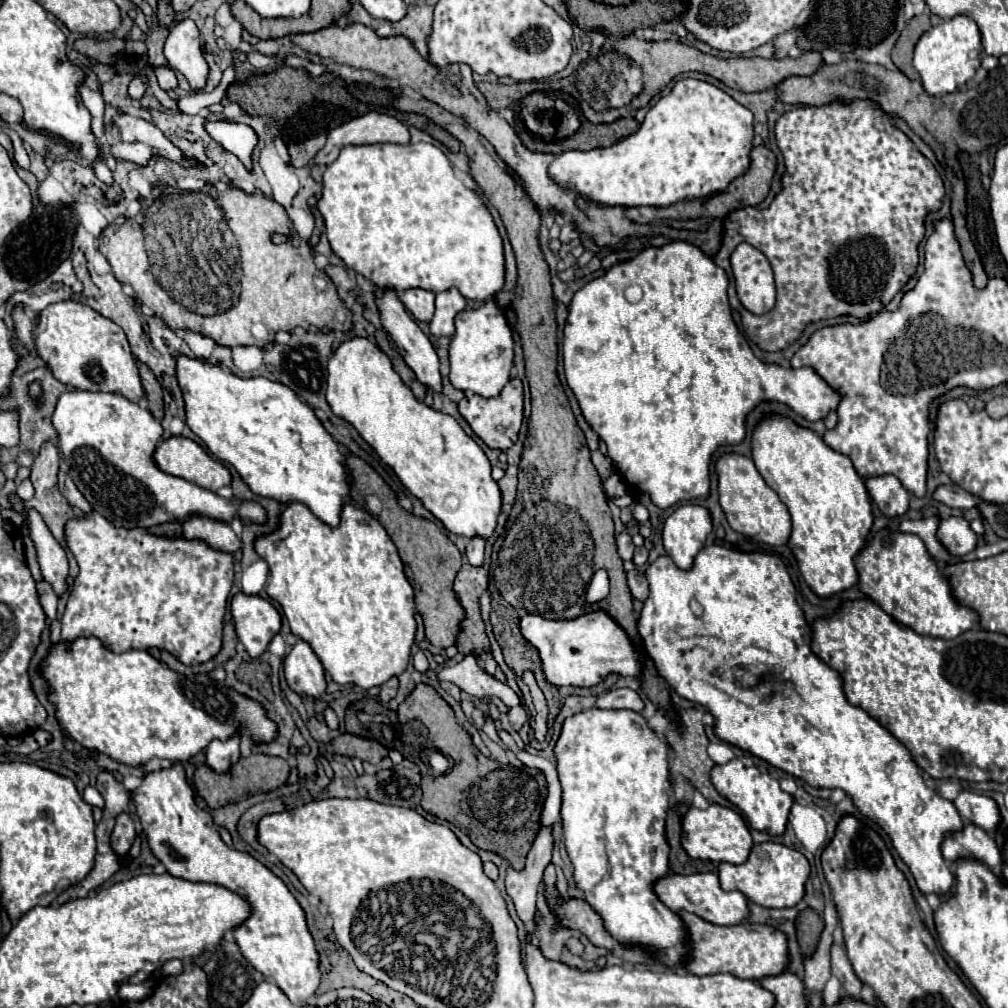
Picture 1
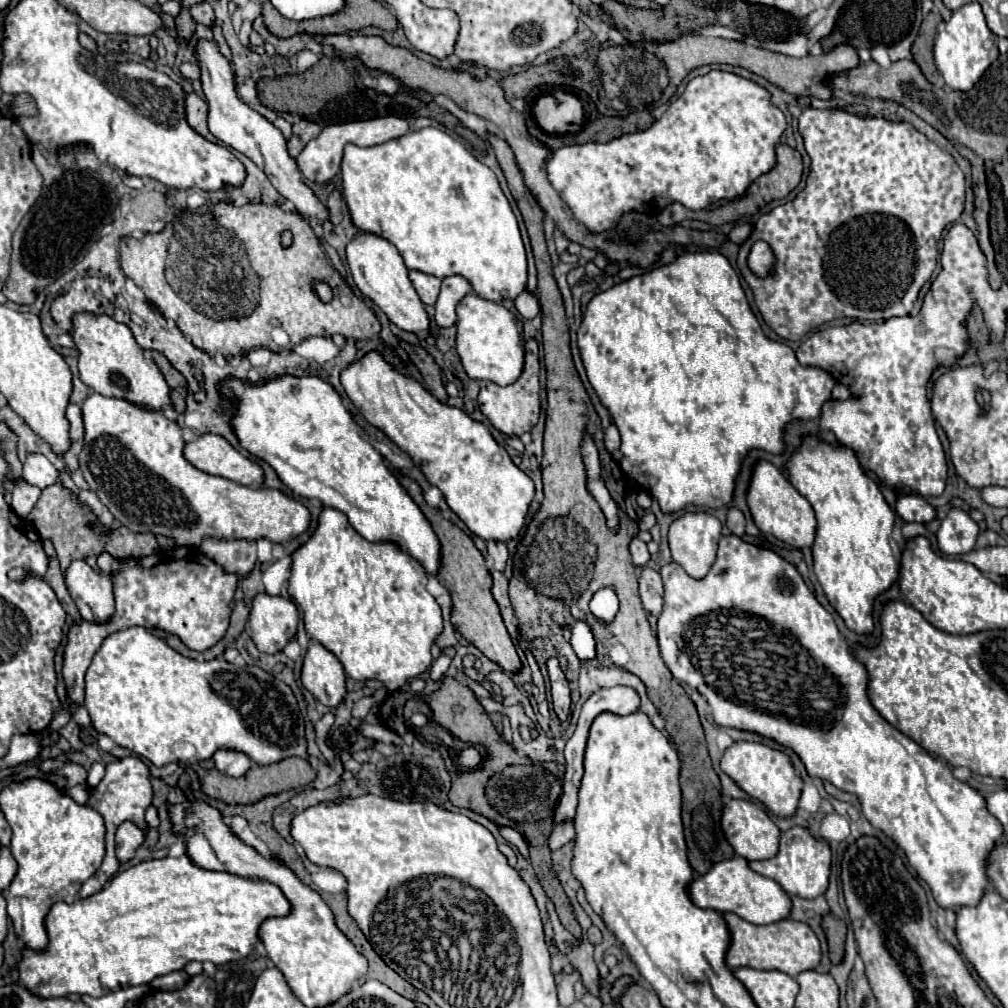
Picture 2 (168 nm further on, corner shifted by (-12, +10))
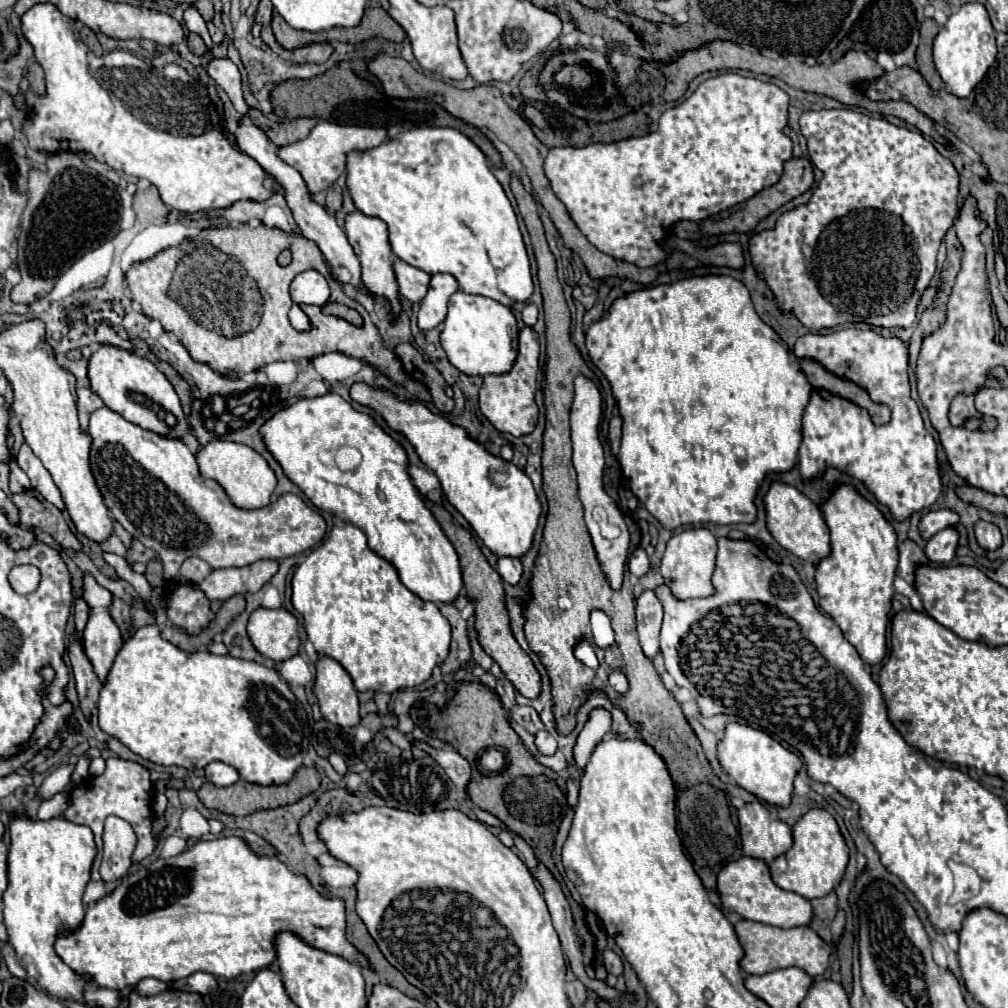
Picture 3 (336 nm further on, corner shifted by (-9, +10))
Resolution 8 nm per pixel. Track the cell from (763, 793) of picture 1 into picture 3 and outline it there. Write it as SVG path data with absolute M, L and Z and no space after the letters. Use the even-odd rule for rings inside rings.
M728 723L724 729L724 739L718 743L718 761L724 767L724 771L748 793L756 795L758 799L770 805L778 807L790 805L792 783L798 769L802 767L802 761L798 759L796 753L782 747L764 731L740 723Z

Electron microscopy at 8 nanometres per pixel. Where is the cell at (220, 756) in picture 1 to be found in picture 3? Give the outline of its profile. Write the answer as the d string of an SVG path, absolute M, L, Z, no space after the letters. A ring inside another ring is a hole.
M220 761L210 763L204 771L206 771L206 781L210 781L216 787L234 785L240 779L240 775L238 775L238 771L234 767L230 767L226 763L220 763Z

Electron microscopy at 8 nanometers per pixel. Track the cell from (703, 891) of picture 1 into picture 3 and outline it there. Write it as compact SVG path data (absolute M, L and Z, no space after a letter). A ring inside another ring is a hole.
M740 857L738 861L728 863L720 873L718 873L718 893L720 901L724 907L740 913L744 919L774 925L774 927L800 927L800 925L810 925L812 921L812 905L808 899L780 889L772 877L770 869L762 859L754 857Z

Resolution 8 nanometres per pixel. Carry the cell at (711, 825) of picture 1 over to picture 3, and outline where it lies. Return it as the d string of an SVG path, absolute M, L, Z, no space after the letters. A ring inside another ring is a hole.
M760 801L738 809L738 819L744 855L770 863L792 847L792 827L780 819L770 819L770 811Z

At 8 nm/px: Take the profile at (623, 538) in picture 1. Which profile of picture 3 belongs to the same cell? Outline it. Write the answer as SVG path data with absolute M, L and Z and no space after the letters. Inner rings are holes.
M638 547L638 549L630 555L630 559L628 559L628 569L630 569L630 573L632 573L634 577L642 577L642 575L648 573L650 561L648 561L648 555L646 555L646 551L644 551L642 547Z

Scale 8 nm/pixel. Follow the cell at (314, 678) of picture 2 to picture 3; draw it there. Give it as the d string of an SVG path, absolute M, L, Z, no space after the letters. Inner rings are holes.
M320 657L316 663L314 695L318 697L318 705L320 705L324 719L328 719L330 723L340 725L340 727L354 727L360 723L358 691L352 685L352 677L346 673L346 669L338 661L334 661L332 657Z

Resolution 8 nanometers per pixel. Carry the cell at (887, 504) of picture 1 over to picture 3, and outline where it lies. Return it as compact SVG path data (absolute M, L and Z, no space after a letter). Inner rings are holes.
M942 509L942 511L930 511L920 519L920 535L922 539L930 539L932 535L936 535L938 531L946 529L946 527L954 527L958 523L958 515L950 509Z

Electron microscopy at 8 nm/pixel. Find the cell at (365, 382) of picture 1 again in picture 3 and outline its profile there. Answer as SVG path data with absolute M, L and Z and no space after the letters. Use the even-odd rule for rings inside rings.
M354 383L350 395L354 401L378 411L394 431L406 435L406 439L416 447L422 463L440 479L446 499L464 515L492 553L498 557L520 559L530 551L542 505L524 471L502 457L490 455L482 445L472 441L462 427L434 415L422 403L400 401L394 393L364 383Z

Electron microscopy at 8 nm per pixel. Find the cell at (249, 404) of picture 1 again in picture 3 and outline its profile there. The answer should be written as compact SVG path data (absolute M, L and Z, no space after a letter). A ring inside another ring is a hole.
M326 393L322 397L300 399L294 405L282 409L280 413L276 413L270 421L262 425L260 433L270 453L282 465L286 477L294 481L318 509L332 513L338 519L362 529L368 537L368 547L376 555L392 563L392 567L398 571L400 581L414 595L418 595L422 601L432 601L432 603L454 603L458 599L464 587L458 553L448 541L448 537L444 535L444 531L440 529L430 509L426 507L418 489L414 487L408 475L410 463L408 463L406 451L368 413L356 411L348 401L344 401L336 393ZM342 445L348 445L360 451L362 461L356 467L356 471L342 471L336 465L336 451Z

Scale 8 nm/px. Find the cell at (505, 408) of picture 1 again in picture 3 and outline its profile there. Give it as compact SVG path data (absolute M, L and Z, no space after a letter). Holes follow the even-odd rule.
M524 327L518 335L518 357L514 367L508 373L502 375L486 375L484 377L484 385L480 389L480 411L484 413L484 417L498 429L504 433L512 433L514 437L524 437L530 435L538 423L538 407L534 403L534 393L536 393L536 375L538 375L538 333L532 327Z

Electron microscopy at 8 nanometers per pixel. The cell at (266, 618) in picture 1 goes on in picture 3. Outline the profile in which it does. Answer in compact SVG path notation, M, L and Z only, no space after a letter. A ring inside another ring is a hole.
M256 609L248 621L248 637L256 651L282 663L300 649L298 621L286 609Z

